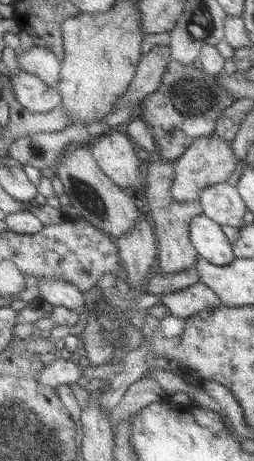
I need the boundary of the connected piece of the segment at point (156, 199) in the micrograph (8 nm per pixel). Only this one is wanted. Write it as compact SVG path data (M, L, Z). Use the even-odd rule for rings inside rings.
M157 158L151 161L142 179L146 186L145 199L147 207L145 211L154 229L157 249L159 249L158 271L165 273L179 273L190 268L197 261L199 255L189 239L189 226L194 217L202 215L200 203L178 202L172 198L170 189L174 180L174 162L164 162Z

